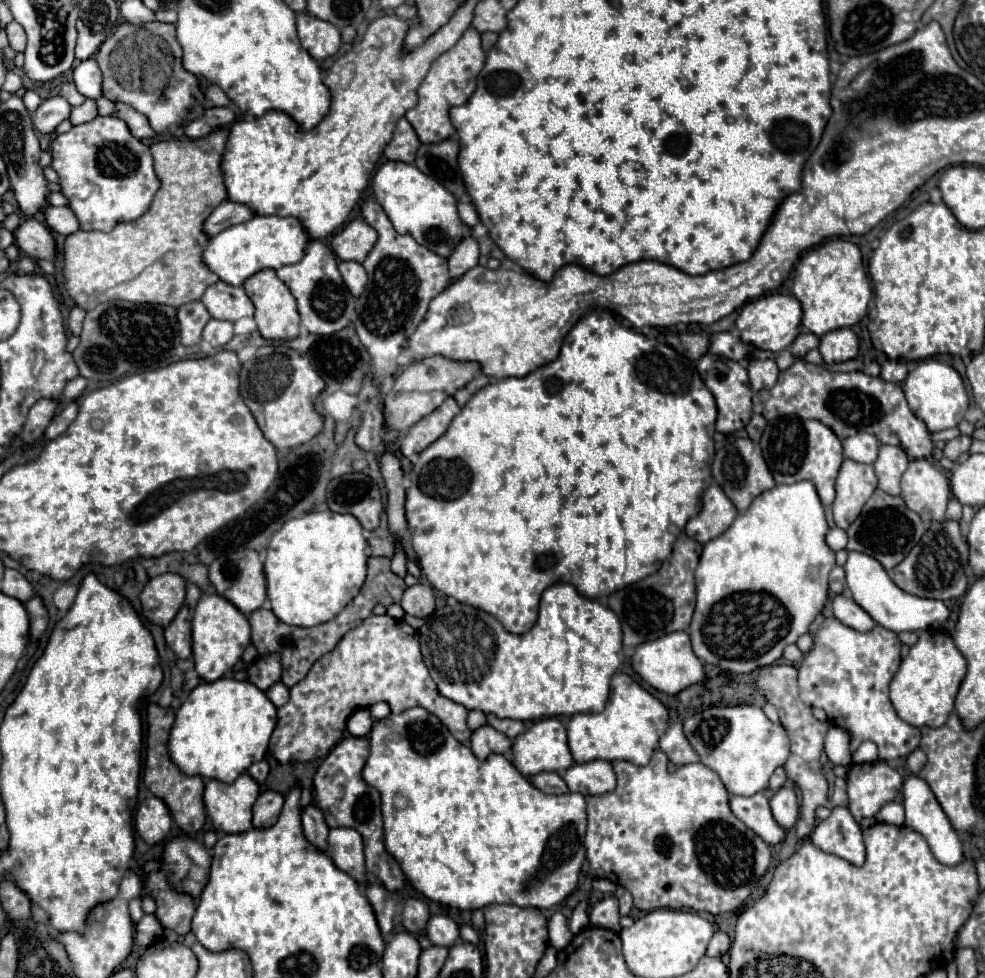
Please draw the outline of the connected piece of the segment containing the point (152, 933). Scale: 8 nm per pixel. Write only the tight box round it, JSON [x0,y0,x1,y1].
[135,914,163,946]

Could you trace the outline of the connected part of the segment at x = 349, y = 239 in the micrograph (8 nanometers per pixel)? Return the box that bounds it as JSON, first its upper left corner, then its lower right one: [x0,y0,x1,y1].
[331,218,377,262]

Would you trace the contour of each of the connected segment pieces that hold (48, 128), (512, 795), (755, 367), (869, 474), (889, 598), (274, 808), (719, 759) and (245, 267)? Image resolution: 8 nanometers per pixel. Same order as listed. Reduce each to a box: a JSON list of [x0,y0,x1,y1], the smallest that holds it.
[[31,96,71,134],[363,706,585,910],[747,360,779,392],[833,460,877,530],[845,552,949,632],[253,790,283,828],[683,706,789,796],[203,216,313,286]]

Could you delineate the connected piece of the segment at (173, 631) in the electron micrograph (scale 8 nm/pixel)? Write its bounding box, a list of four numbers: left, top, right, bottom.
[165,606,191,658]

